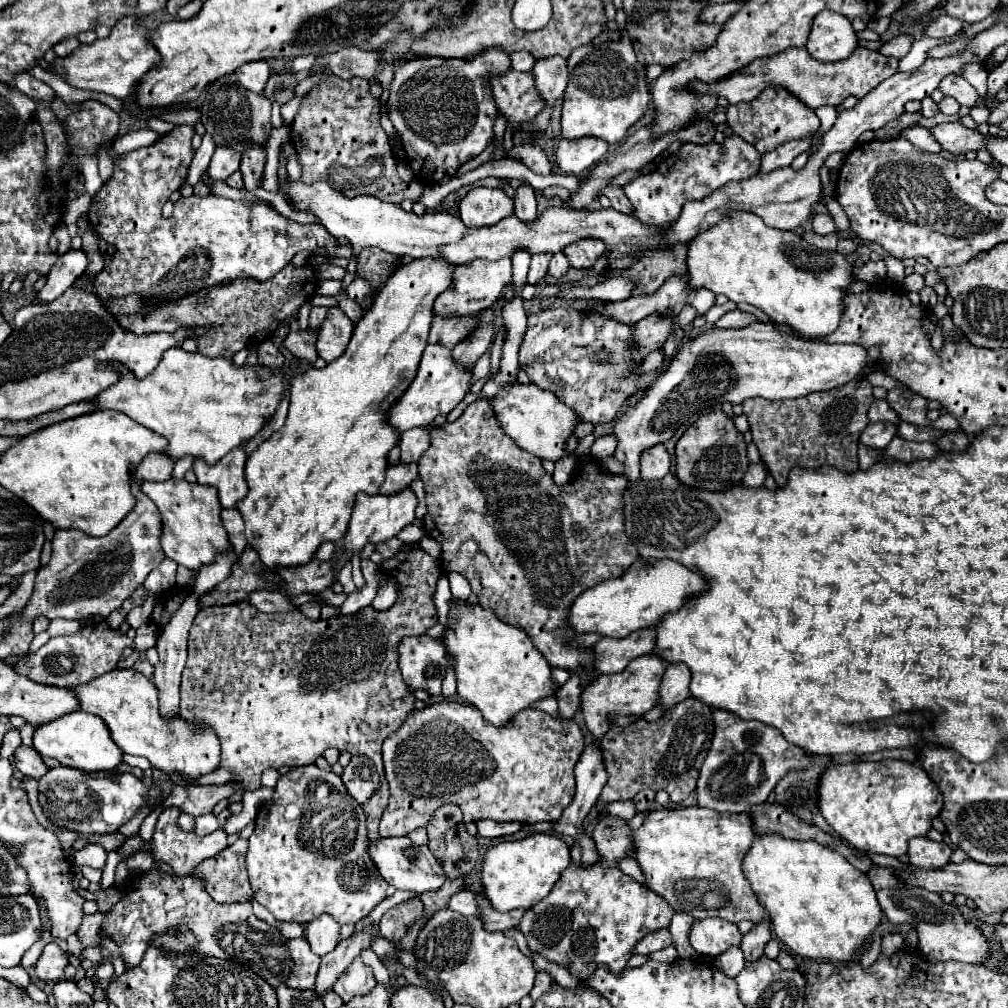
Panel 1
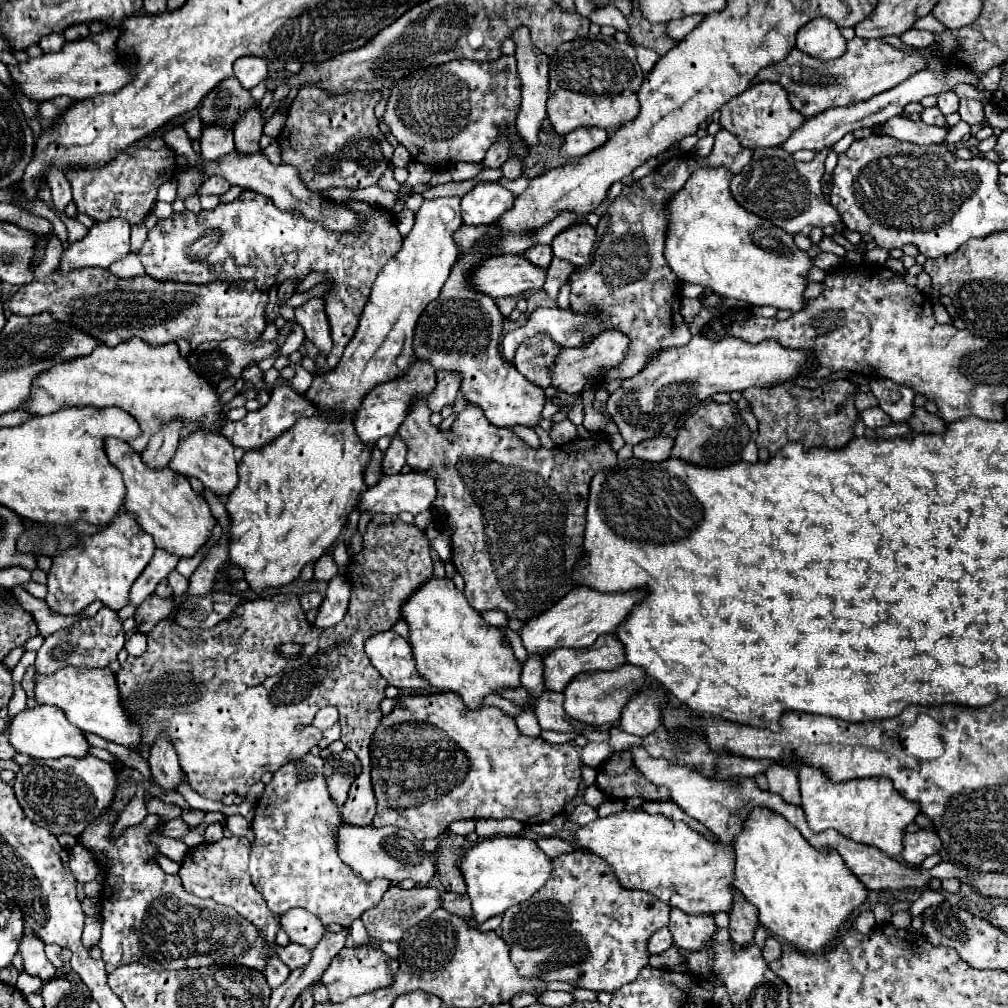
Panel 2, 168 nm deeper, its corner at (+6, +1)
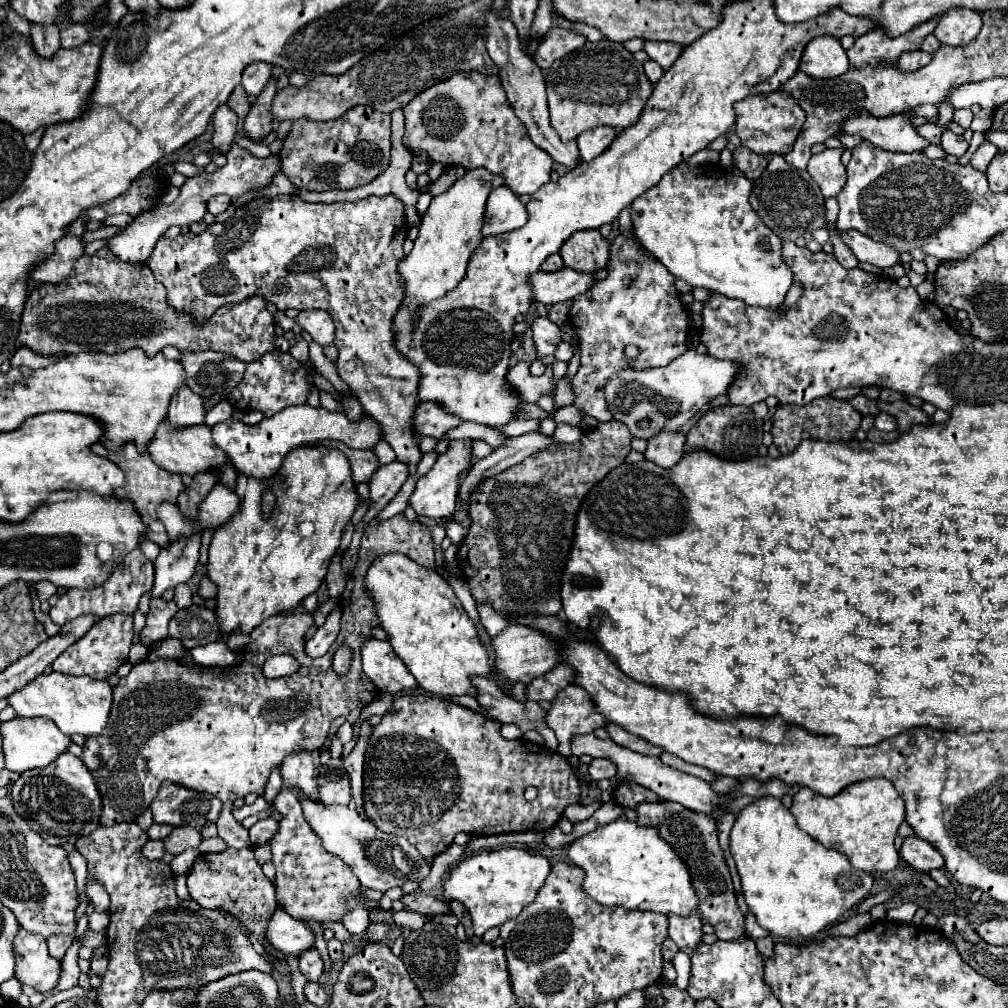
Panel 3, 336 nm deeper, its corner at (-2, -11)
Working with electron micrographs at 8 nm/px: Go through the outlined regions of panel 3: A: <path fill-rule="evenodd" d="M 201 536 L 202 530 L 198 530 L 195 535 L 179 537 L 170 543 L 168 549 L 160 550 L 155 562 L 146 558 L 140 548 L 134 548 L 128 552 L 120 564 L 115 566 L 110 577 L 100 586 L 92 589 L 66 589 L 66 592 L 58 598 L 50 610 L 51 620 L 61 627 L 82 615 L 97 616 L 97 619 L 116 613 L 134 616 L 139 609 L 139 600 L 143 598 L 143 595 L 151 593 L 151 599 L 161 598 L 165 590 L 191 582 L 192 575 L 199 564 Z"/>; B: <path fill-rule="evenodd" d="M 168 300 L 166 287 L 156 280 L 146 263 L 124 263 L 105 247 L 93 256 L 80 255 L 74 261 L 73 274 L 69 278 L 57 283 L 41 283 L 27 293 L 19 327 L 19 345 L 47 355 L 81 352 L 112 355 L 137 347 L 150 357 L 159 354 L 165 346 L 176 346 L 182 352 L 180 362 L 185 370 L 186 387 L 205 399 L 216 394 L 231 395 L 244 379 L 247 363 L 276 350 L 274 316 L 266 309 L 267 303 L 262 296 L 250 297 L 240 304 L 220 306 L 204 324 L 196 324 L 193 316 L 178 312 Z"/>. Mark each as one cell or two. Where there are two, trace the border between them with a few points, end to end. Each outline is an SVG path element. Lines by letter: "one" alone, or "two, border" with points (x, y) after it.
A: two, border (154, 562), (154, 579), (151, 592)
B: two, border (182, 353), (211, 349), (222, 351), (247, 362)

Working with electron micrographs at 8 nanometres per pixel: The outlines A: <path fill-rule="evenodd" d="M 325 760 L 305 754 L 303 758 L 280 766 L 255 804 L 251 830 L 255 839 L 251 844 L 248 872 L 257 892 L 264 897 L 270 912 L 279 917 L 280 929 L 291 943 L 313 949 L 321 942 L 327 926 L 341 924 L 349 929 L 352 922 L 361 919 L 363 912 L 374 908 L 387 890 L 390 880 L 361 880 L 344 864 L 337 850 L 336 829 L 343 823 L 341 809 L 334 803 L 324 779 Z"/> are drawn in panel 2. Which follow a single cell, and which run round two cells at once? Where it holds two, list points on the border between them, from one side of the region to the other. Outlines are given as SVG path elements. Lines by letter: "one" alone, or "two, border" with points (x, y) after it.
A: two, border (279, 917), (292, 907), (302, 907), (313, 913), (325, 927)

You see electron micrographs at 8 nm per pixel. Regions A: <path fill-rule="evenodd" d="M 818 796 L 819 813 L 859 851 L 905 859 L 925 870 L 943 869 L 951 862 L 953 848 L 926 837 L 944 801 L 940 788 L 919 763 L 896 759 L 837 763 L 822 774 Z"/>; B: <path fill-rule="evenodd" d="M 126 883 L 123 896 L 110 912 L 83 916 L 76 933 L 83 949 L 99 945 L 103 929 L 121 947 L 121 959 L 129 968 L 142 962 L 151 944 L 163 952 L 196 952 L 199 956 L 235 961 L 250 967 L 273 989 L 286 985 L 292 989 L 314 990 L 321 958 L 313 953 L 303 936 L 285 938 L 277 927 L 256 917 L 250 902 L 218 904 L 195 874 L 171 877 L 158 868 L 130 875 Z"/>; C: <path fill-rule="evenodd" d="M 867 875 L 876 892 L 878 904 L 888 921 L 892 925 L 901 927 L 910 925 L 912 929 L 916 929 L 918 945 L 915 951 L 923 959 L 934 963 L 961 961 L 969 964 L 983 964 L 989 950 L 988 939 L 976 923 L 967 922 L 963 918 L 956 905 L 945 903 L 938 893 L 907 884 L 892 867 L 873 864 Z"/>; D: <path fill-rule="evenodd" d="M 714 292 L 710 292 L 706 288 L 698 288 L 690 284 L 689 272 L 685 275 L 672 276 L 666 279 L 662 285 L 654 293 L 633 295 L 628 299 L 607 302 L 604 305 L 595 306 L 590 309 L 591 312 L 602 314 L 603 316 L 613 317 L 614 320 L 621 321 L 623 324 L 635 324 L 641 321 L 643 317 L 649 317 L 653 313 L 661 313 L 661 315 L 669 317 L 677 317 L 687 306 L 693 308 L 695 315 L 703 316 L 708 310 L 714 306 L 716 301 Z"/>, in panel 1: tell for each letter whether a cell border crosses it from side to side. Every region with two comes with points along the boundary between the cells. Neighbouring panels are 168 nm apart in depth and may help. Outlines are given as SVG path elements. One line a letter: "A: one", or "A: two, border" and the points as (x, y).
A: two, border (925, 836), (915, 836), (908, 841), (905, 859)
B: one
C: one
D: one

